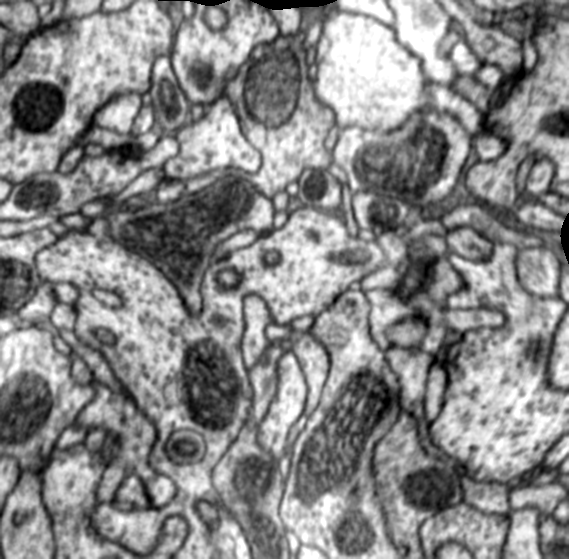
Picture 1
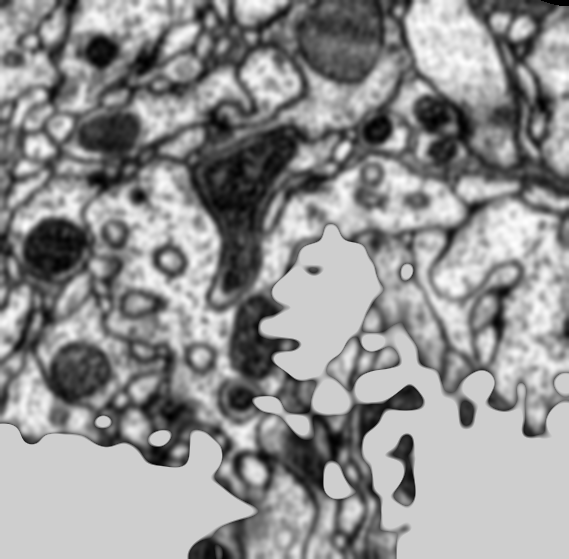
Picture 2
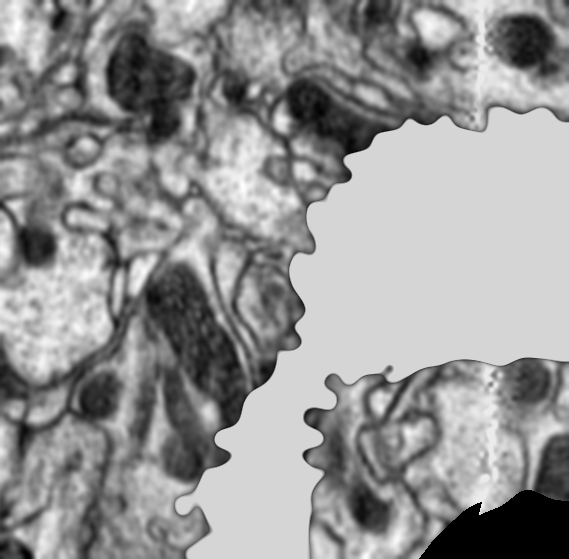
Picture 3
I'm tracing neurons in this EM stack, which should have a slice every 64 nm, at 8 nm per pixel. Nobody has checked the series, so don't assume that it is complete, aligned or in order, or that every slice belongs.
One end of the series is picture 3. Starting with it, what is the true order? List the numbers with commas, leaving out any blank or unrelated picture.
3, 1, 2

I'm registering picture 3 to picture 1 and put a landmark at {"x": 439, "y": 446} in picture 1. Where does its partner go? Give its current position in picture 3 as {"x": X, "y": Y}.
{"x": 103, "y": 345}

